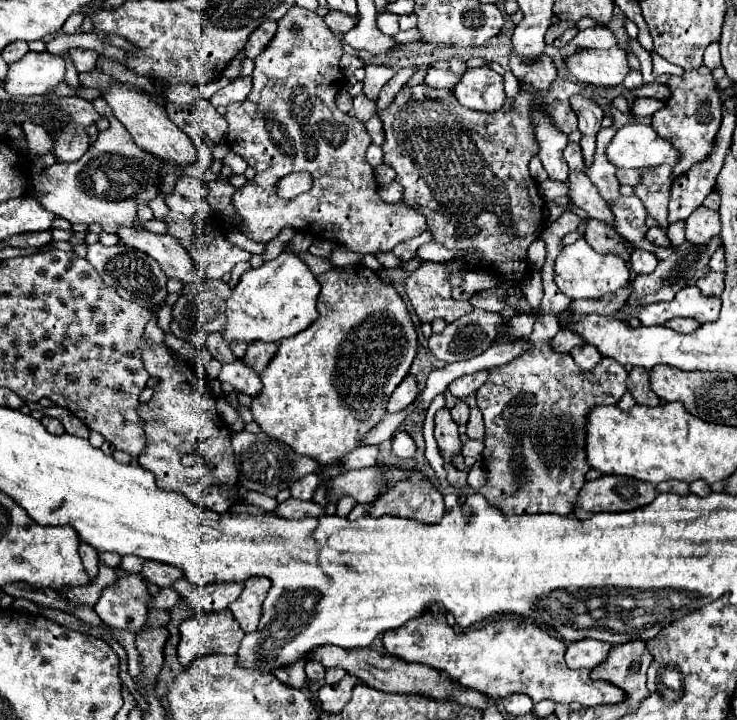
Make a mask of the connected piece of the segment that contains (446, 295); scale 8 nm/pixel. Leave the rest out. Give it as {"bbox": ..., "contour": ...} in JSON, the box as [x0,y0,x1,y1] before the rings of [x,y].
{"bbox":[405,261,473,323],"contour":[[[425,261],[417,271],[409,275],[405,293],[417,317],[427,323],[437,317],[449,323],[473,311],[469,301],[455,301],[451,297],[451,285],[445,281],[445,265],[441,263]]]}

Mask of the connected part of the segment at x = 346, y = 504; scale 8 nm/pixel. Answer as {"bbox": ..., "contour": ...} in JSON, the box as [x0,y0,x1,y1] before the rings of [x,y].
{"bbox":[337,495,357,517],"contour":[[[343,495],[343,497],[337,501],[337,515],[339,515],[339,517],[347,517],[347,515],[353,511],[355,505],[357,505],[357,501],[355,501],[353,497]]]}

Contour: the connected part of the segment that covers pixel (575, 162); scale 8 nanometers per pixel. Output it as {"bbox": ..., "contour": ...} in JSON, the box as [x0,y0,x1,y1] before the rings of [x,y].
{"bbox":[563,143,583,171],"contour":[[[567,143],[567,147],[563,149],[563,157],[569,163],[569,169],[579,169],[583,171],[583,161],[581,161],[581,147],[577,143]]]}

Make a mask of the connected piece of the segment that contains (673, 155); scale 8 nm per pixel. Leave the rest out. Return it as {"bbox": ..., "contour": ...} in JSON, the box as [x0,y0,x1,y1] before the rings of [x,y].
{"bbox":[605,123,677,169],"contour":[[[629,123],[617,129],[615,137],[605,149],[609,163],[623,169],[645,169],[657,165],[671,165],[677,161],[677,151],[665,139],[653,133],[651,125]]]}

